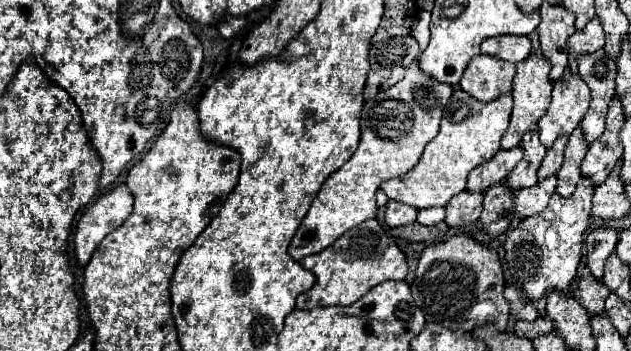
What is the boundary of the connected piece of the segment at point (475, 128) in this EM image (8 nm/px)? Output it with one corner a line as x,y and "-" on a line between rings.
455,89
447,109
441,117
441,129
435,139
431,139
419,159
419,163
407,171
403,177
387,179
381,183
381,189
389,199
407,203
415,209
429,209
429,207
443,207
449,199
465,189
465,181
469,171
477,165
489,161
497,151
503,133
509,127
513,97
501,95
493,103
479,103
463,89

